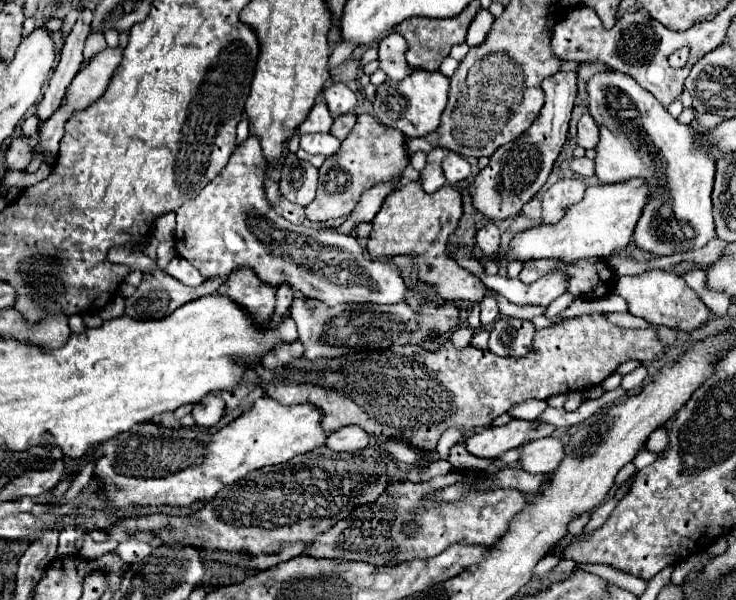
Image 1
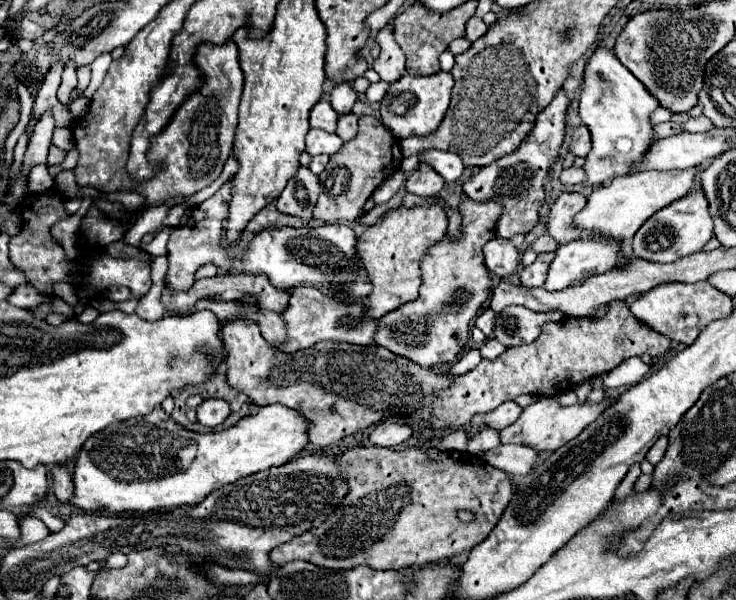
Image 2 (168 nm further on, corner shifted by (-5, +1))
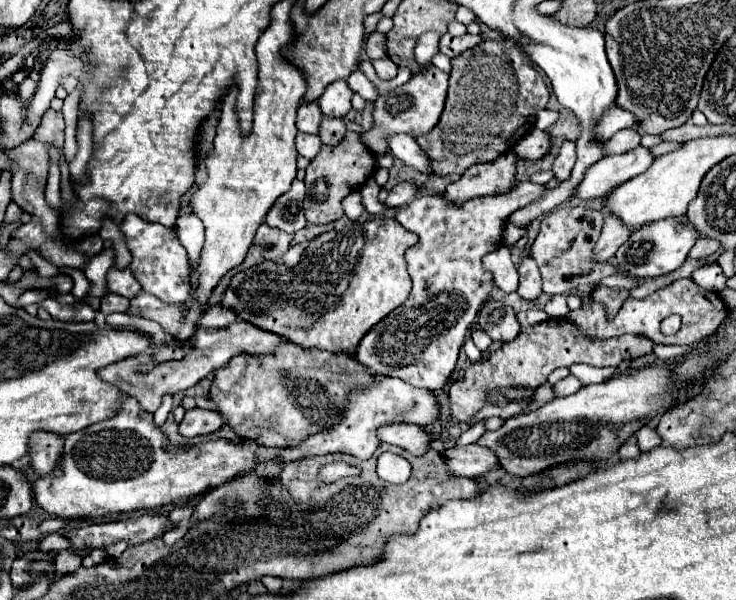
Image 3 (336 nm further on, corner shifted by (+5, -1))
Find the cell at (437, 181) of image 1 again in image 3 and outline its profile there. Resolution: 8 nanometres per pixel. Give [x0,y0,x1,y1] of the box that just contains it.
[384,183,416,209]

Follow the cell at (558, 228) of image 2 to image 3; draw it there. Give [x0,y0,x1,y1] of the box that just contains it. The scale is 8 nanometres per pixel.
[530,205,616,299]

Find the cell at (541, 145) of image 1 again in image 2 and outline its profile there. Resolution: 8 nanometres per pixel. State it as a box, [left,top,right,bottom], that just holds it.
[464,89,570,239]

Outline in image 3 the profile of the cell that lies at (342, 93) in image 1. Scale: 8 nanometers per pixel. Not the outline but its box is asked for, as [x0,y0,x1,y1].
[318,81,352,117]

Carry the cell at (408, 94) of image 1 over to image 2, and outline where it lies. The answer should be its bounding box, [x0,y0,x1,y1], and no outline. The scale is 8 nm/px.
[380,71,454,139]

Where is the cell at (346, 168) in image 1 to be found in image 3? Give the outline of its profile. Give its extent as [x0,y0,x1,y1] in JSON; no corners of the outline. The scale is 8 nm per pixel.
[304,133,374,225]

